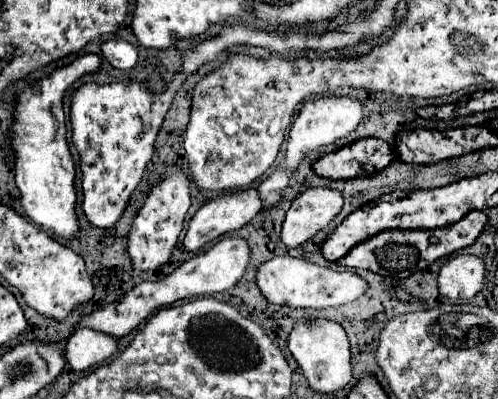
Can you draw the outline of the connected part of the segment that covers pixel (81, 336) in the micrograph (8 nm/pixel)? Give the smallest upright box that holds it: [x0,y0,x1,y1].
[66,327,118,371]

